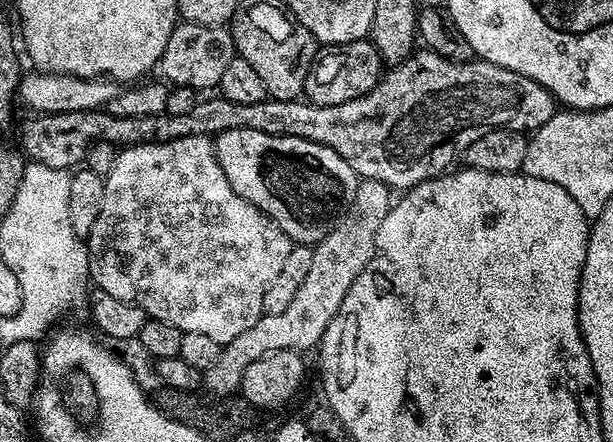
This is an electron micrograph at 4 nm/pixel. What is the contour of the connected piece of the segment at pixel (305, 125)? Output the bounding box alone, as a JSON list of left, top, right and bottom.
[18,49,557,189]

